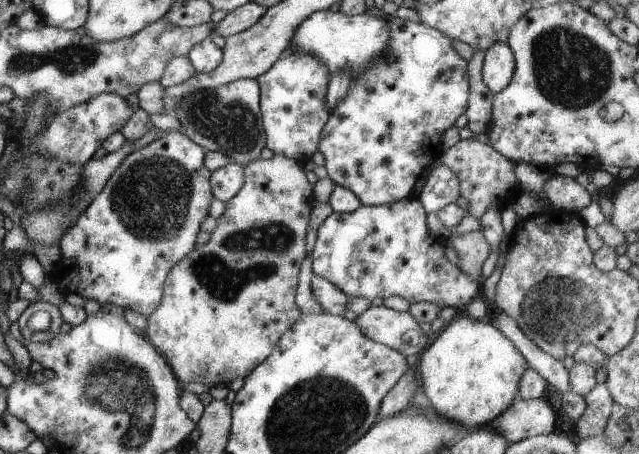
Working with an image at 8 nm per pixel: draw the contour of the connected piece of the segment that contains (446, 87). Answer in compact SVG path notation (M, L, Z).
M388 18L388 51L383 60L376 60L368 65L368 68L351 83L346 96L336 104L336 108L328 115L325 125L322 127L317 144L318 151L324 157L325 169L328 178L335 186L341 186L351 190L351 193L360 201L360 205L378 206L399 202L401 198L407 198L414 194L414 183L421 177L423 171L427 171L430 161L439 158L443 151L441 149L441 134L451 127L462 113L464 113L469 93L467 62L455 51L454 41L443 35L435 28L411 22L409 19Z

